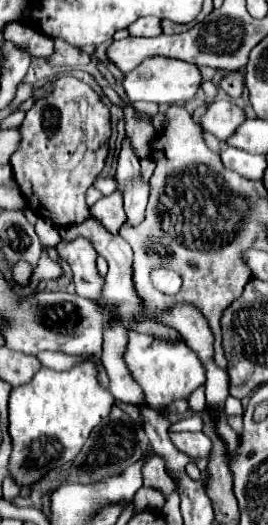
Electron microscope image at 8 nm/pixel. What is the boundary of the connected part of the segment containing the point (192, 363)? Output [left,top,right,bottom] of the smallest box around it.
[125,331,205,411]

